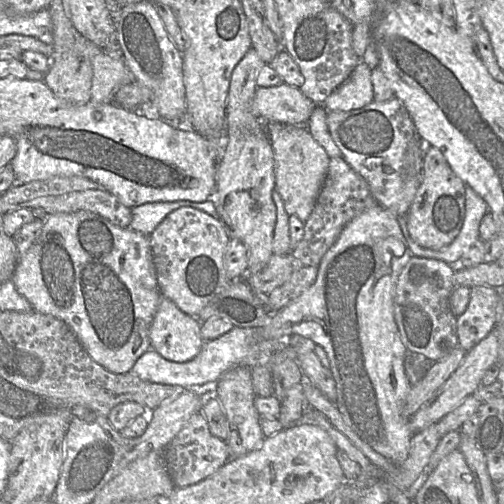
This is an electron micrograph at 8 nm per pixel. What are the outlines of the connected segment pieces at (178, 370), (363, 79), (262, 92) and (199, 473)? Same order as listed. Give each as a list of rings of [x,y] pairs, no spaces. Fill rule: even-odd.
[[[234,326],[222,336],[205,341],[199,354],[187,362],[167,360],[151,348],[136,360],[130,372],[152,383],[174,385],[181,389],[210,389],[229,369],[238,365],[254,367],[269,358],[284,343],[261,339],[258,329]]]
[[[359,62],[347,80],[319,106],[328,111],[351,111],[368,105],[374,101],[371,74],[368,65]]]
[[[285,83],[257,87],[251,103],[252,112],[263,121],[296,126],[304,126],[316,106],[298,87]]]
[[[202,412],[194,414],[169,442],[163,450],[163,457],[167,471],[176,487],[187,487],[206,479],[225,465],[231,458],[227,443],[211,434],[208,422]]]

